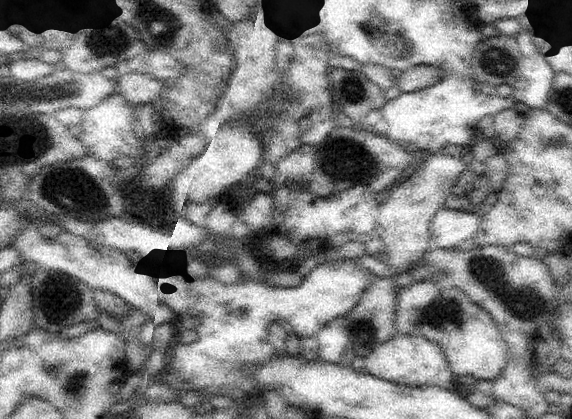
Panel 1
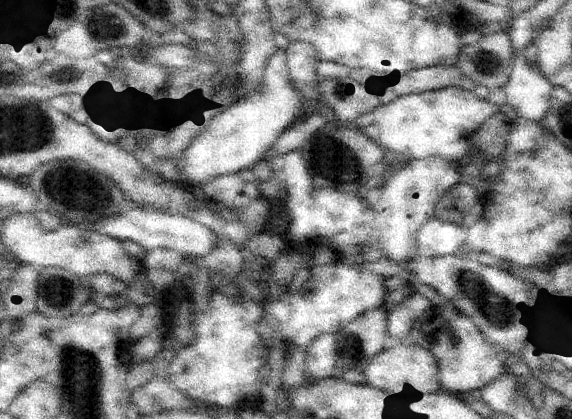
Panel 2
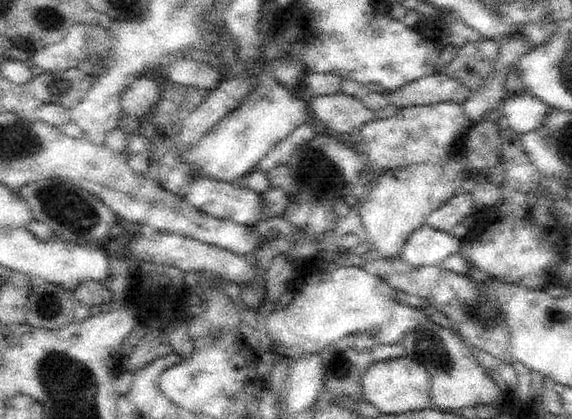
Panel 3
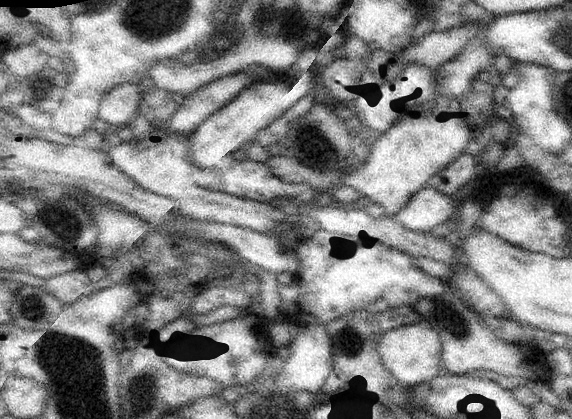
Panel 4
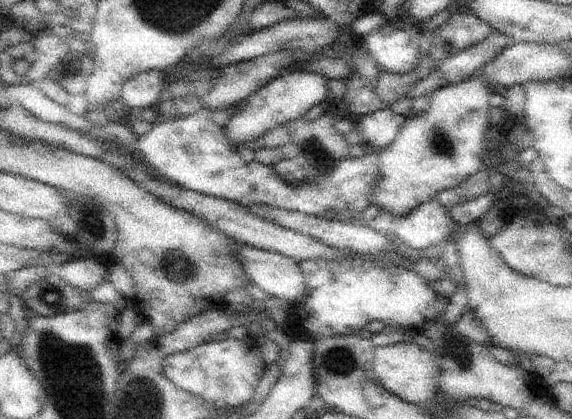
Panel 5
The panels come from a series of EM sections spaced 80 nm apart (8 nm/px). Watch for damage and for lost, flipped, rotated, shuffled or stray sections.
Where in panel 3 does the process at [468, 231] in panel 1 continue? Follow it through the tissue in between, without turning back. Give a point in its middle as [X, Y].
[427, 247]

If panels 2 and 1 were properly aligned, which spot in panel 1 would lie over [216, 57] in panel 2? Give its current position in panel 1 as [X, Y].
[215, 69]

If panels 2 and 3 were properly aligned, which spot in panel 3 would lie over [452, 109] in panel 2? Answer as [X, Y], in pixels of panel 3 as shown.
[444, 123]

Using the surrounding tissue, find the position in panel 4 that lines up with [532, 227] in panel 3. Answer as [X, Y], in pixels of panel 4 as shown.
[532, 187]

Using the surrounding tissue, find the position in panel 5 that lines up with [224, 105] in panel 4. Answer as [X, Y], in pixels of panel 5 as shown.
[251, 91]

